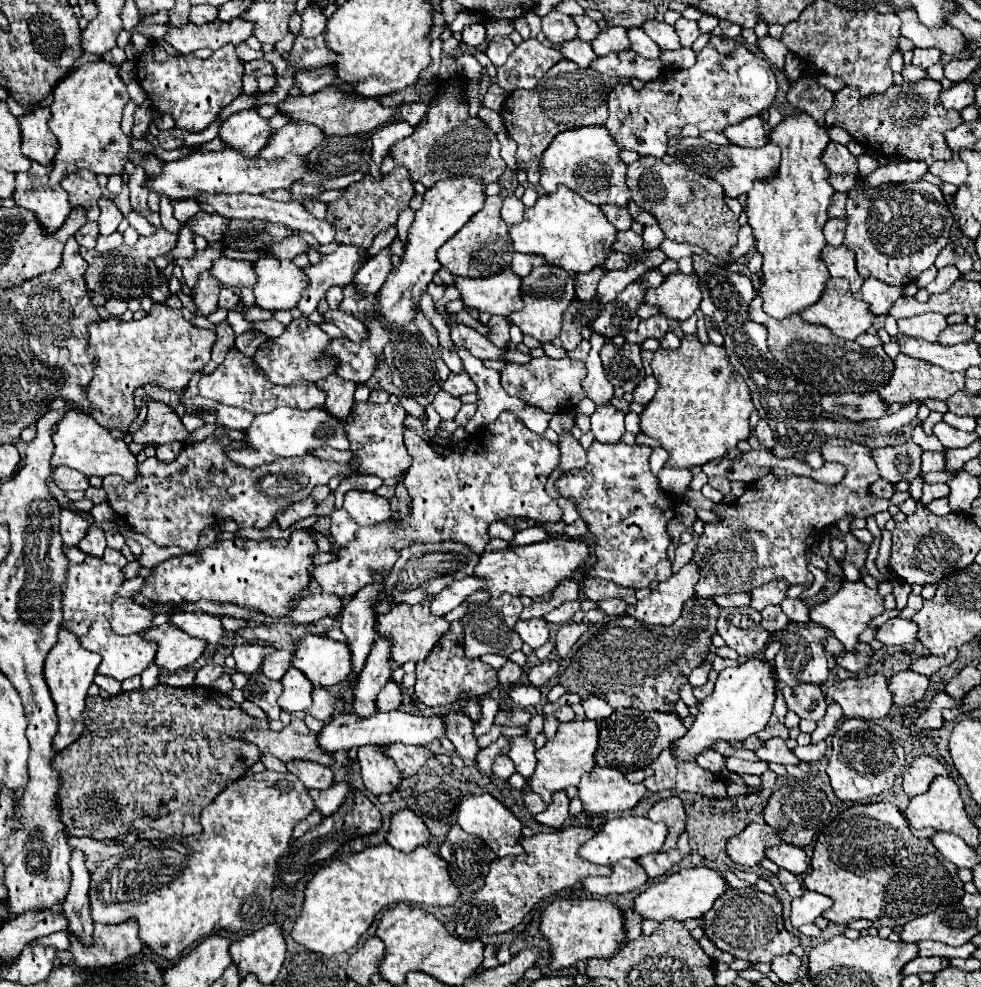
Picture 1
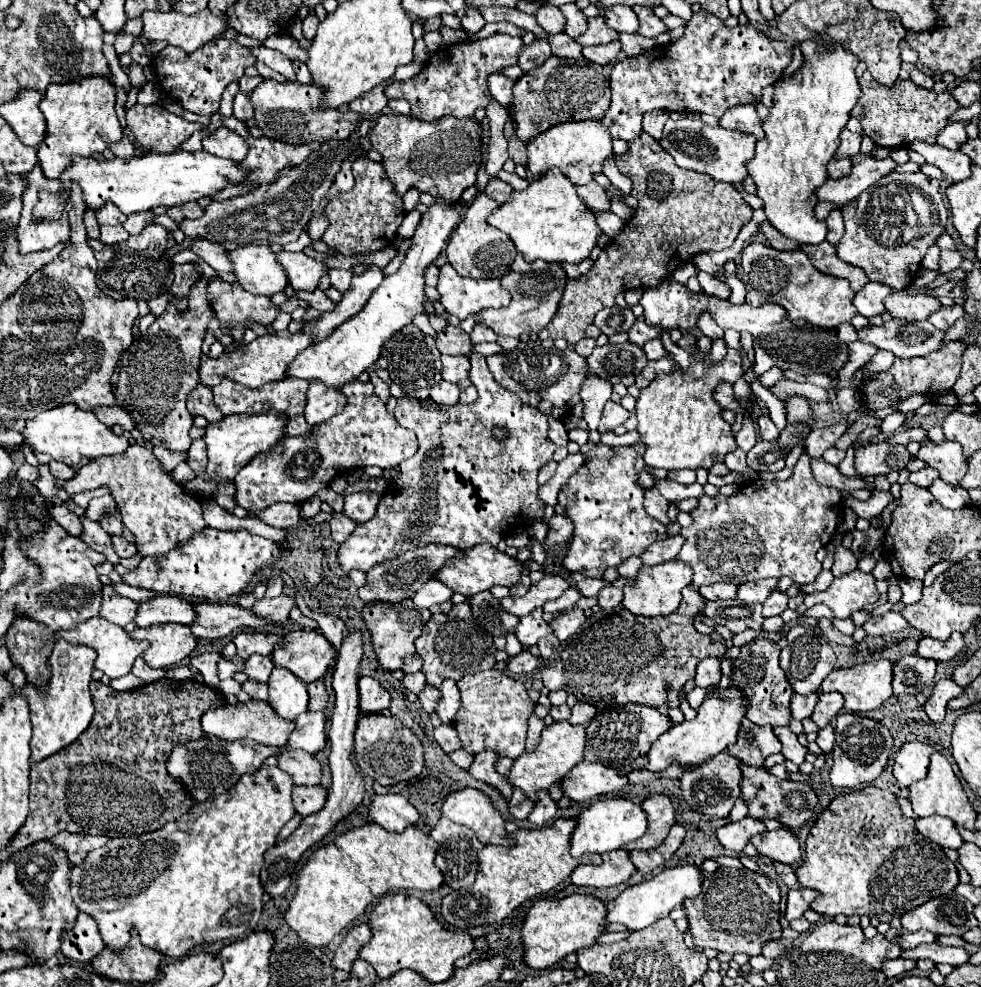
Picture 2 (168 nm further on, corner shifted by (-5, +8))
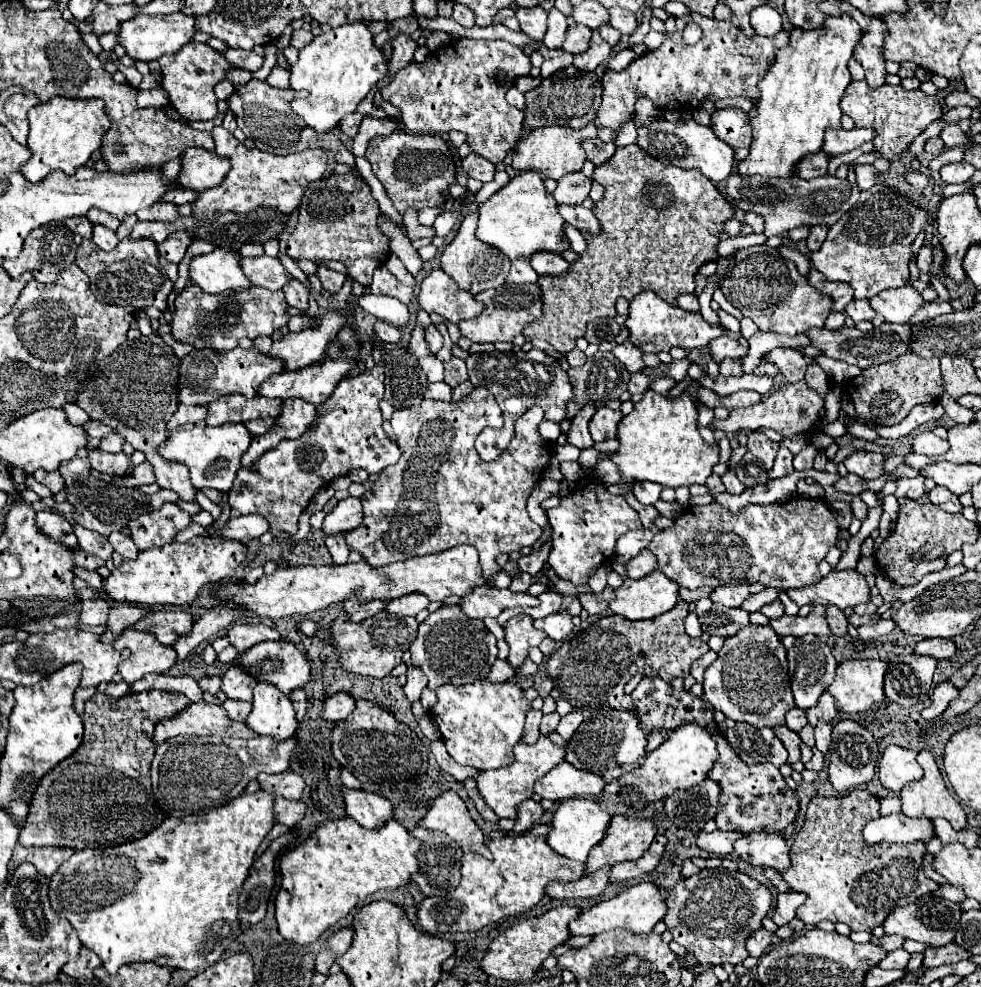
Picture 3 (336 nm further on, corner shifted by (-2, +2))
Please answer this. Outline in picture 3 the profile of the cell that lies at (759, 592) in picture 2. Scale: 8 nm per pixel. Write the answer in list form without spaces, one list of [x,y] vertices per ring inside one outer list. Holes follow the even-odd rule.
[[[740,584],[740,586],[734,586],[734,588],[728,588],[728,586],[720,586],[712,592],[710,600],[712,602],[718,602],[726,608],[738,608],[742,606],[742,602],[750,596],[750,586],[746,584]]]

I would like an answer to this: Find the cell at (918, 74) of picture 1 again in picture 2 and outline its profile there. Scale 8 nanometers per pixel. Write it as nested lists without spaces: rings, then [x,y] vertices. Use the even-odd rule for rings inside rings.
[[[917,68],[911,72],[911,80],[913,80],[917,86],[921,86],[921,88],[933,88],[933,84],[935,84],[933,76],[929,76],[929,74],[925,74],[923,70],[917,70]]]

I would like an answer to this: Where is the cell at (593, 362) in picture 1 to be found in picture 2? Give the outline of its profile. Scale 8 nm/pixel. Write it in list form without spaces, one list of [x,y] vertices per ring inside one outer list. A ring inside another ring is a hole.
[[[597,376],[585,378],[585,384],[581,388],[581,402],[583,402],[583,420],[589,432],[597,430],[603,406],[611,398],[611,392],[613,392],[611,382]]]

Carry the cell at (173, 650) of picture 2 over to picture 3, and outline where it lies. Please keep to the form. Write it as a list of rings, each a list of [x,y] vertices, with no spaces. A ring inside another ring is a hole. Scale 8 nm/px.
[[[126,630],[116,642],[116,648],[128,648],[132,654],[120,664],[120,674],[124,682],[134,684],[146,674],[166,674],[176,664],[176,650],[164,646],[150,632]]]

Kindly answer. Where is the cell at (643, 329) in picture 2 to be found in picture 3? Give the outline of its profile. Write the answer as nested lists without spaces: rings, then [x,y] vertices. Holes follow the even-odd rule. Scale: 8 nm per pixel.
[[[626,340],[626,342],[618,344],[612,352],[616,354],[616,358],[618,358],[620,362],[626,364],[626,368],[628,368],[632,374],[634,374],[634,372],[640,372],[640,370],[644,368],[644,362],[642,362],[642,354],[644,354],[644,352],[642,352],[640,346],[634,346],[632,340]]]

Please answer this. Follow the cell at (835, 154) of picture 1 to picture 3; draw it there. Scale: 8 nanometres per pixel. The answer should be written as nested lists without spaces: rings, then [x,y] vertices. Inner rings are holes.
[[[854,128],[854,130],[828,130],[824,138],[824,152],[828,156],[842,156],[850,150],[860,148],[866,142],[872,142],[876,136],[870,128]]]

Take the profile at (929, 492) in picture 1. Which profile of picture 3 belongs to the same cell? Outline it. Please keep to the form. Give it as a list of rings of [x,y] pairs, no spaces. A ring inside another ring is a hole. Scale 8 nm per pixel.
[[[900,478],[896,480],[898,488],[896,488],[896,498],[920,498],[926,494],[926,486],[924,486],[924,478]]]

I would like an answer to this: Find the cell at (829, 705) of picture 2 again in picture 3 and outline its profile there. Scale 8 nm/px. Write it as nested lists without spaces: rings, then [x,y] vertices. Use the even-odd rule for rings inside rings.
[[[824,692],[820,696],[820,700],[818,700],[816,706],[812,706],[812,708],[806,710],[808,724],[812,724],[812,726],[816,726],[818,722],[832,722],[836,718],[836,714],[838,714],[838,710],[834,706],[834,698],[828,692]]]

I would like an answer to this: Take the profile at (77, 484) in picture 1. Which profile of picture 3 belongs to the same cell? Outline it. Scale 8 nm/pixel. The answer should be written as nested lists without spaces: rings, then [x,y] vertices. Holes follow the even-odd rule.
[[[36,470],[32,474],[38,482],[42,482],[44,486],[48,486],[54,494],[58,494],[62,488],[64,488],[64,478],[62,474],[56,470],[56,472],[46,472],[46,470]]]

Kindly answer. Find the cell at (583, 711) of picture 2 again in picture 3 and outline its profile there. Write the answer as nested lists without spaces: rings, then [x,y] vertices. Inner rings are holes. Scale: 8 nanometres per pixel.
[[[572,710],[570,714],[562,716],[562,720],[560,720],[560,724],[558,724],[556,732],[558,732],[564,740],[570,740],[570,738],[572,738],[572,734],[576,732],[576,728],[582,724],[582,720],[584,720],[582,712],[580,712],[580,710]]]

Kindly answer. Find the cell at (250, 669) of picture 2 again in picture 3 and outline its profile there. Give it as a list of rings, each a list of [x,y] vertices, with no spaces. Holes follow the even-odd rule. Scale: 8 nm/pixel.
[[[232,664],[224,678],[222,678],[222,690],[228,694],[228,698],[234,700],[252,700],[252,690],[258,684],[256,678],[252,678],[252,674],[248,674],[242,666]]]

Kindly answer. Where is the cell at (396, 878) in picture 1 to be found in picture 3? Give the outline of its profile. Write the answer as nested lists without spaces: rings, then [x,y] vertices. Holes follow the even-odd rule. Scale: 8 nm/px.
[[[342,788],[342,794],[350,818],[320,824],[306,842],[286,852],[280,860],[282,888],[276,896],[276,922],[280,934],[296,944],[314,944],[366,896],[382,888],[402,888],[420,872],[416,858],[420,842],[392,820],[392,802],[364,790]],[[386,822],[388,826],[384,826]],[[382,826],[384,830],[368,830]]]

